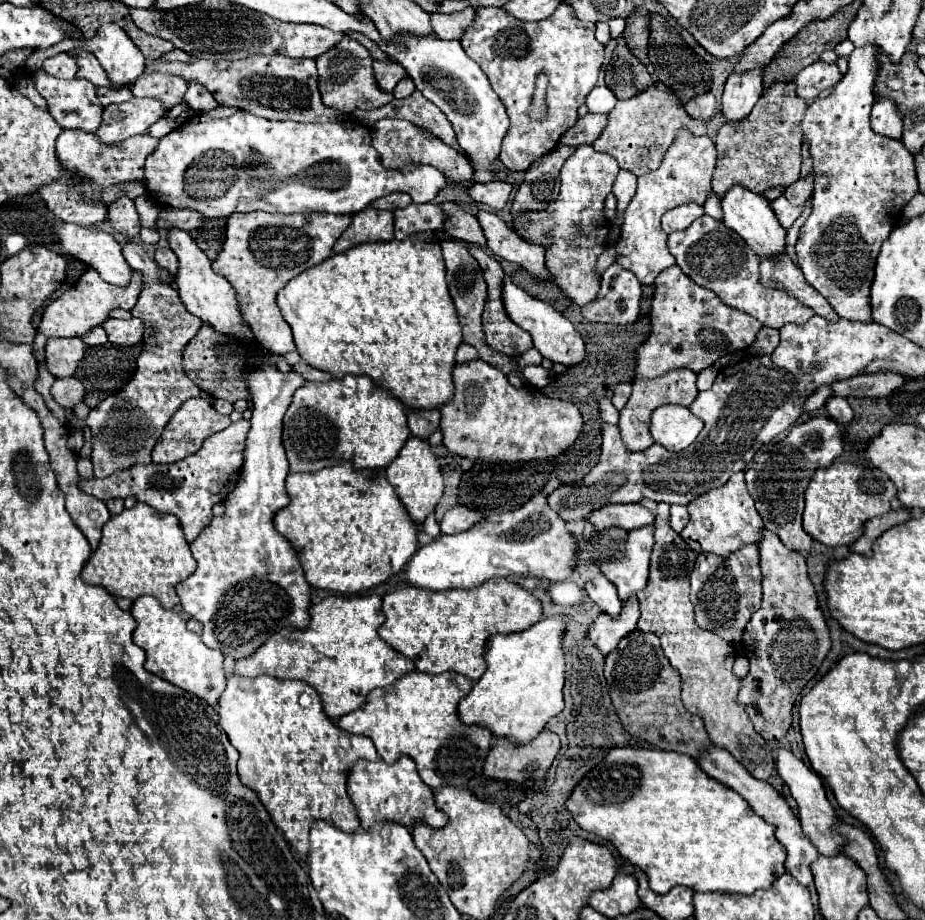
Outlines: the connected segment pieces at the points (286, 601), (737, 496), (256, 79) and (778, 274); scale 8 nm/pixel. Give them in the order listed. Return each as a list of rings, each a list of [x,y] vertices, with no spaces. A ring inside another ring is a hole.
[[[255,358],[249,362],[249,390],[253,394],[253,418],[251,418],[251,430],[245,440],[243,458],[245,464],[241,468],[239,480],[235,490],[225,500],[225,514],[215,516],[211,524],[197,536],[197,540],[191,542],[193,558],[197,560],[197,570],[193,576],[189,576],[185,582],[177,584],[177,594],[181,598],[183,610],[199,620],[203,624],[203,642],[213,648],[221,650],[225,656],[231,656],[235,660],[251,656],[257,646],[265,644],[269,636],[283,628],[295,628],[305,630],[311,622],[309,606],[311,606],[311,586],[305,580],[303,566],[297,558],[297,552],[293,550],[293,544],[281,536],[275,526],[273,518],[279,510],[283,510],[289,504],[289,496],[285,490],[285,476],[289,474],[289,462],[285,456],[285,448],[281,444],[281,430],[283,430],[283,416],[287,406],[291,404],[291,396],[299,386],[303,386],[307,380],[303,374],[291,370],[287,374],[281,374],[269,358]]]
[[[743,472],[733,474],[725,486],[701,494],[687,508],[689,508],[689,524],[683,528],[681,536],[699,554],[715,552],[719,556],[729,556],[737,548],[759,540],[759,530],[763,528],[763,520],[755,510],[753,498],[745,488]]]
[[[271,54],[271,56],[249,56],[245,60],[223,60],[223,62],[213,62],[213,60],[195,60],[193,64],[187,62],[165,62],[165,60],[157,60],[157,62],[149,62],[145,66],[147,74],[173,74],[173,76],[181,76],[187,82],[197,82],[201,86],[205,86],[211,94],[217,94],[217,102],[221,106],[235,106],[241,108],[245,112],[251,112],[255,116],[263,116],[267,120],[293,120],[293,122],[335,122],[341,120],[343,114],[337,110],[327,110],[325,104],[321,102],[319,90],[317,90],[317,66],[313,58],[289,58],[285,54]]]
[[[783,252],[779,256],[761,258],[759,272],[761,272],[761,282],[765,286],[785,290],[787,294],[791,294],[793,298],[797,298],[805,306],[813,308],[813,312],[823,318],[829,318],[829,320],[839,318],[837,312],[831,308],[831,304],[813,286],[809,286],[805,282],[801,270],[791,262],[787,252]]]

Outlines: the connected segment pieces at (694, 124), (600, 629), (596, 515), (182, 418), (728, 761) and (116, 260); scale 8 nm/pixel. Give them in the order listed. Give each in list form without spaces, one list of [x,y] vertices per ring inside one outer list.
[[[657,82],[635,98],[617,102],[617,106],[609,112],[609,124],[593,142],[593,148],[597,152],[611,154],[621,168],[631,170],[635,176],[643,176],[661,164],[665,150],[673,142],[677,130],[683,126],[689,126],[695,136],[705,134],[705,122],[689,118],[683,106],[669,96],[669,90]]]
[[[629,598],[627,604],[623,604],[623,610],[617,620],[611,620],[607,614],[599,614],[599,618],[589,628],[587,638],[601,650],[603,656],[617,650],[617,644],[621,638],[625,638],[629,632],[637,628],[639,620],[639,604],[637,598]]]
[[[613,504],[613,506],[605,506],[605,508],[589,514],[587,520],[593,522],[593,526],[597,530],[617,526],[617,528],[631,532],[631,530],[637,530],[643,526],[653,526],[655,514],[641,504]]]
[[[193,398],[189,402],[183,402],[181,408],[173,414],[169,424],[165,426],[165,430],[161,434],[161,442],[155,444],[155,448],[153,448],[153,462],[169,464],[169,462],[183,460],[185,456],[191,456],[193,452],[197,452],[207,436],[227,428],[229,424],[231,424],[229,416],[221,416],[205,398]]]
[[[709,746],[709,750],[705,754],[701,754],[701,758],[697,758],[697,764],[701,766],[701,770],[705,774],[709,774],[711,778],[715,778],[717,782],[737,790],[747,802],[749,806],[753,806],[753,810],[765,818],[769,824],[773,824],[777,828],[777,840],[783,844],[785,852],[787,852],[787,860],[785,860],[785,868],[787,872],[797,880],[801,882],[803,886],[811,886],[813,884],[813,874],[809,870],[809,864],[813,860],[819,858],[819,852],[817,848],[813,848],[813,844],[809,842],[807,836],[803,836],[803,830],[801,830],[801,824],[799,824],[799,818],[795,818],[795,814],[791,812],[791,808],[787,806],[787,802],[783,800],[783,796],[769,784],[769,782],[763,782],[763,780],[757,780],[753,778],[727,750],[719,748],[719,746]]]
[[[55,222],[53,228],[55,228],[55,234],[59,238],[59,246],[63,248],[65,254],[71,254],[73,258],[95,268],[101,274],[101,278],[109,284],[117,284],[117,286],[129,284],[131,268],[121,254],[121,244],[111,234],[105,234],[105,232],[95,230],[95,228],[81,228],[77,224],[67,224],[67,222]]]

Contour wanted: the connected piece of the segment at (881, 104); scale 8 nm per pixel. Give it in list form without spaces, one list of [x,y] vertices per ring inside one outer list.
[[[877,98],[871,112],[871,128],[889,138],[901,138],[903,118],[891,98]]]

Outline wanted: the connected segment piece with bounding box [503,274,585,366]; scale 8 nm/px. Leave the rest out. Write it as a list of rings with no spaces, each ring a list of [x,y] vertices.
[[[507,274],[503,278],[503,306],[507,316],[521,326],[523,330],[527,330],[533,338],[535,348],[543,354],[543,358],[549,358],[551,362],[559,362],[565,366],[573,366],[579,364],[585,358],[585,342],[581,338],[581,334],[575,330],[575,326],[561,314],[557,312],[553,306],[549,306],[543,300],[537,300],[533,296],[529,296],[523,288],[515,286],[515,284],[507,284]]]

